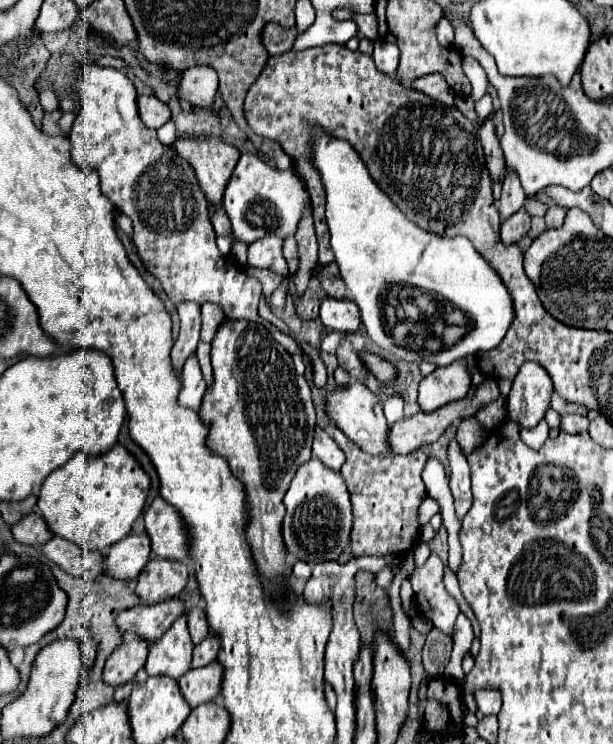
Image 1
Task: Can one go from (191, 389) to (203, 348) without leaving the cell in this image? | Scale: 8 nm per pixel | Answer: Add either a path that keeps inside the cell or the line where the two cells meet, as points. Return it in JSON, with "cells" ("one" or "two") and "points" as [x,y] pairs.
{"cells":"two","points":[[196,354],[207,388]]}

